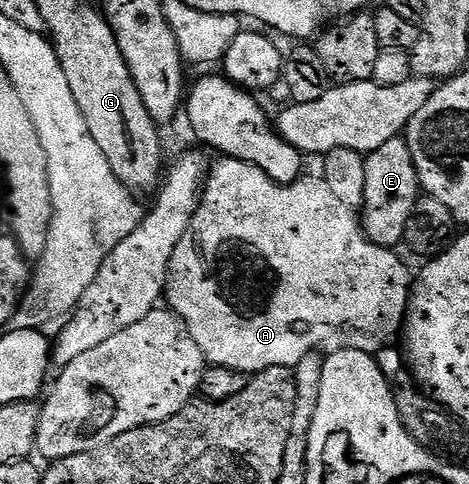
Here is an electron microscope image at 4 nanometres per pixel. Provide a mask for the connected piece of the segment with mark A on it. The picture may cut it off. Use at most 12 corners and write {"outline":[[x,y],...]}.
{"outline":[[225,157],[172,253],[207,364],[399,342],[397,250]]}

